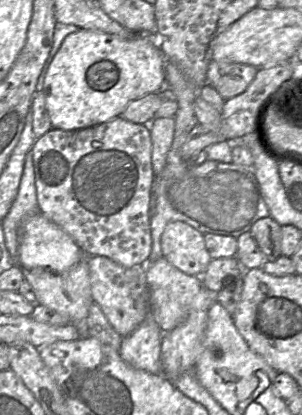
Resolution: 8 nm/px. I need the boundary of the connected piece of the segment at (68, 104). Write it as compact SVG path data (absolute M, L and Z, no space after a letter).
M78 29L67 35L48 67L42 90L52 129L80 130L120 117L131 101L165 87L165 62L155 34L122 39Z

